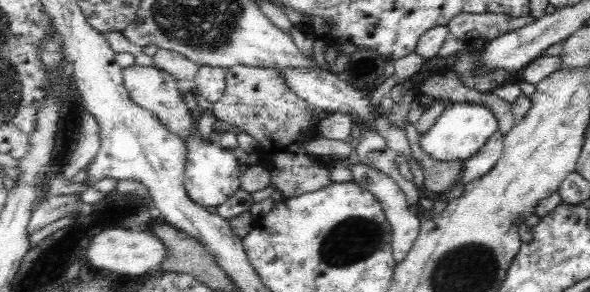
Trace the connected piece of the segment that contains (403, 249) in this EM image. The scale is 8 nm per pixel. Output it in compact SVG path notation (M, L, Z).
M363 163L354 165L351 170L353 181L361 188L366 188L369 193L373 194L375 199L381 202L381 207L383 208L383 211L385 211L385 215L389 220L389 225L392 227L392 258L396 263L402 262L417 239L420 230L420 219L409 212L409 204L407 203L405 193L403 193L398 187L398 184L390 176L383 174L376 168L368 167Z

